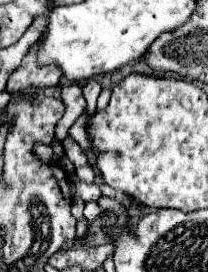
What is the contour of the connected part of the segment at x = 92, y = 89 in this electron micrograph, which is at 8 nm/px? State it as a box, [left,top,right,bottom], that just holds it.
[83,81,101,115]

